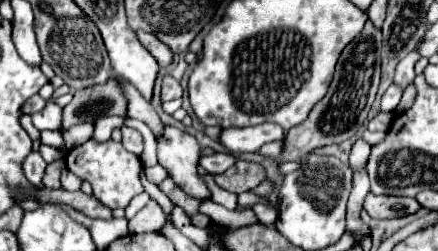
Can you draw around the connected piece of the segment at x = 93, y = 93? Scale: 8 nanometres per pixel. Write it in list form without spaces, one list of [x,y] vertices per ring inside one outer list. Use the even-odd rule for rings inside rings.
[[[114,77],[102,87],[88,87],[74,93],[74,99],[62,111],[60,133],[66,133],[76,123],[96,121],[104,115],[126,115],[126,99],[122,99]]]

